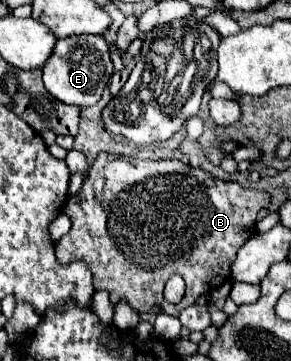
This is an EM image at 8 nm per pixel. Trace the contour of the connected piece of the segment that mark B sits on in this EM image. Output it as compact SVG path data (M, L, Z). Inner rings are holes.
M103 152L91 164L81 192L69 196L63 208L63 212L71 216L73 228L55 244L55 252L59 262L83 260L93 272L95 290L109 290L113 304L125 296L137 312L153 312L153 306L159 306L161 312L179 316L179 312L191 306L201 294L209 294L229 280L229 266L233 264L237 250L257 234L257 212L269 204L271 194L243 188L239 182L213 178L203 168L193 168L181 160L153 162ZM173 274L181 274L187 284L179 304L169 304L163 298L165 282Z

